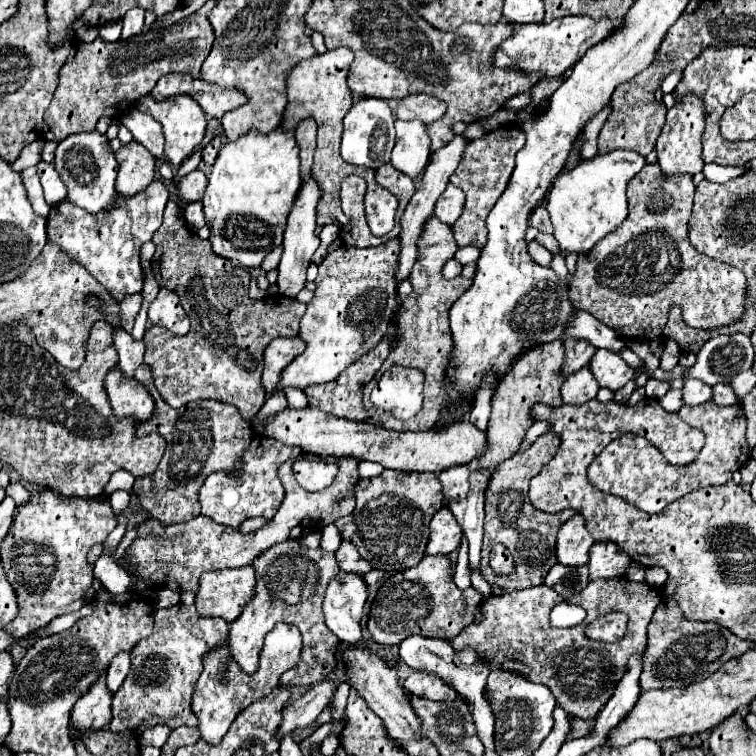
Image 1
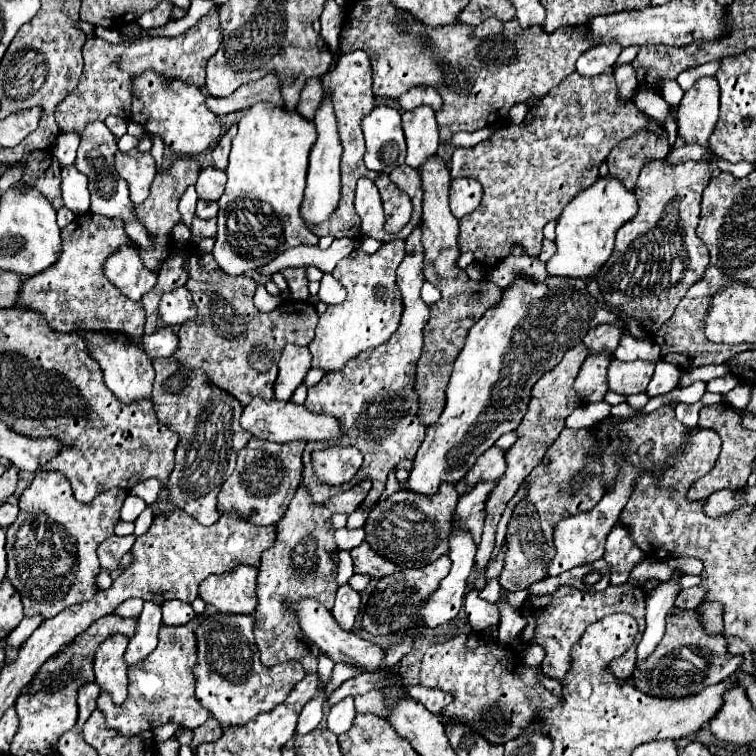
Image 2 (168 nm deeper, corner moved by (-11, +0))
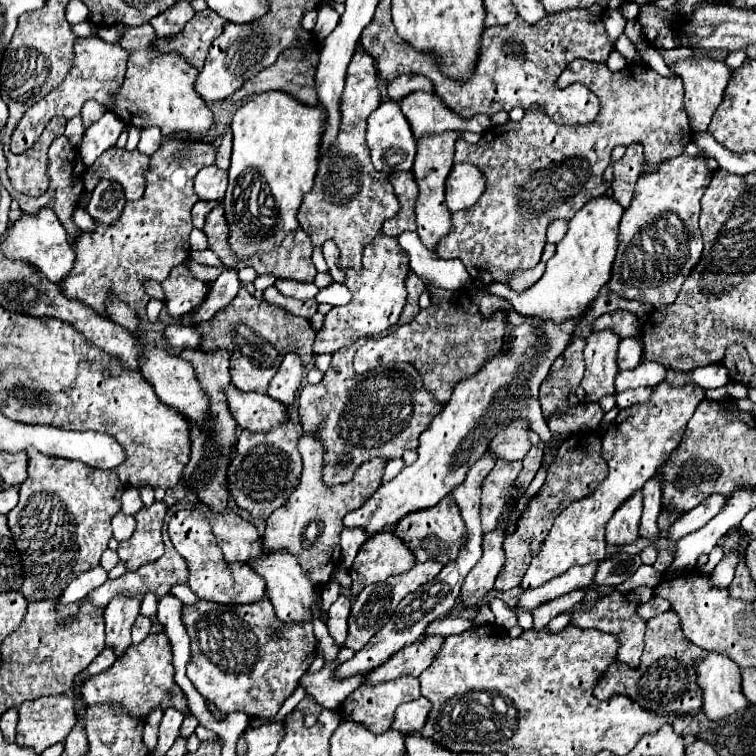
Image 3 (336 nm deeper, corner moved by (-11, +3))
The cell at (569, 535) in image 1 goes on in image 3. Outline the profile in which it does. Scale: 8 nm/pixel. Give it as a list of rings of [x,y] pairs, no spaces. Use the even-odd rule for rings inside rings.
[[[667,381],[655,387],[653,395],[643,405],[633,405],[623,409],[617,419],[609,425],[609,431],[603,437],[603,459],[609,465],[609,475],[599,487],[575,503],[571,503],[553,523],[547,539],[543,541],[539,553],[531,559],[529,569],[521,581],[523,589],[535,589],[549,579],[563,575],[573,565],[585,565],[595,559],[605,557],[605,525],[615,513],[615,509],[629,499],[655,471],[669,459],[671,451],[681,443],[685,425],[691,419],[697,403],[705,397],[705,389],[693,383],[675,387]]]

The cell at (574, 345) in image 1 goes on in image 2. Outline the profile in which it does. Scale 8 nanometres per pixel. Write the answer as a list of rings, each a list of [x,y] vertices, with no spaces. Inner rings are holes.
[[[603,324],[603,326],[595,326],[591,328],[585,338],[583,338],[583,344],[589,348],[591,354],[601,354],[601,352],[609,352],[613,354],[617,344],[619,344],[619,338],[621,338],[621,330],[617,326],[611,326],[611,324]]]

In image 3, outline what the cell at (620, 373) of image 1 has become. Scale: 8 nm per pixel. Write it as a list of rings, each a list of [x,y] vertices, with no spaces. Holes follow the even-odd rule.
[[[641,361],[639,367],[631,371],[619,371],[615,379],[617,391],[635,389],[635,387],[657,387],[661,381],[665,381],[667,371],[663,365],[655,361]]]

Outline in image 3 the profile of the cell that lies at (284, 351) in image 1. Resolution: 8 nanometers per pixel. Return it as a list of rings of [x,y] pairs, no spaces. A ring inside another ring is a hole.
[[[285,355],[275,379],[271,379],[267,395],[283,405],[295,403],[303,377],[303,363],[299,363],[299,355]]]

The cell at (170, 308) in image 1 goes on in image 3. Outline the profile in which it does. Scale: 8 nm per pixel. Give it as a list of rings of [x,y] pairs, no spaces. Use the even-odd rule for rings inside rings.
[[[181,263],[171,269],[171,275],[161,283],[167,295],[167,311],[171,317],[181,319],[185,313],[193,311],[207,297],[207,283],[193,277],[191,269]]]

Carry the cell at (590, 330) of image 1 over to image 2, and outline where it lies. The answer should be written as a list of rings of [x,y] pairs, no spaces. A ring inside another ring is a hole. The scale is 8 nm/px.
[[[623,334],[613,356],[623,360],[623,362],[631,362],[631,360],[659,362],[661,360],[661,348],[653,338],[637,340],[637,338],[629,336],[629,334]]]

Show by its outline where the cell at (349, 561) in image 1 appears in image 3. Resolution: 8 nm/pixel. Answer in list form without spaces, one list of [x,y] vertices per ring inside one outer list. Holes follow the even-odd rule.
[[[383,531],[383,535],[375,535],[375,539],[371,539],[371,543],[363,543],[353,567],[349,571],[353,583],[351,583],[351,595],[359,595],[363,587],[371,585],[371,583],[381,583],[391,575],[399,575],[409,571],[415,565],[415,555],[411,553],[411,549],[403,543],[403,539],[399,539],[393,531]]]

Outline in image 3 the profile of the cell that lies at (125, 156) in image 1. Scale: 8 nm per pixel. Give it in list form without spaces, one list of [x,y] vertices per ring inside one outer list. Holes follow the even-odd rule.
[[[119,147],[107,149],[91,167],[83,173],[85,191],[93,191],[101,179],[117,181],[123,185],[125,199],[135,201],[145,191],[145,171],[149,167],[149,157],[135,151],[125,151]]]

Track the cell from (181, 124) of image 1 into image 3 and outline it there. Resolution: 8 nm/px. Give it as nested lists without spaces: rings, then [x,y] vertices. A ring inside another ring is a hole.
[[[151,25],[125,27],[119,39],[119,45],[129,53],[127,73],[123,85],[113,93],[113,113],[125,123],[135,127],[159,127],[163,135],[189,131],[205,133],[213,125],[213,113],[199,99],[193,89],[195,75],[199,73],[191,67],[179,53],[163,53],[155,45],[157,35]]]

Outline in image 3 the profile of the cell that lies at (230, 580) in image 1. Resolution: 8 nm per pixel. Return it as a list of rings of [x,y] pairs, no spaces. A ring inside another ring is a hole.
[[[199,509],[177,511],[167,523],[167,533],[175,549],[187,561],[189,587],[199,599],[215,601],[215,603],[255,603],[263,599],[265,595],[263,577],[251,571],[247,563],[227,563],[223,559],[221,547],[217,545],[211,533],[211,525]]]

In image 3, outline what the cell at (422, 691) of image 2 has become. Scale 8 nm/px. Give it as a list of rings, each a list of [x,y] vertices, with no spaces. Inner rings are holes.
[[[421,697],[415,699],[411,703],[403,703],[397,711],[395,711],[395,719],[391,723],[389,729],[399,731],[401,735],[409,735],[409,733],[417,733],[421,731],[425,719],[427,719],[427,711],[431,709],[431,703]]]

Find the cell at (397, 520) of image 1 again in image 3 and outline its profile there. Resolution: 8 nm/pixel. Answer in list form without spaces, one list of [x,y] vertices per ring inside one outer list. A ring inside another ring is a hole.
[[[449,495],[445,499],[441,499],[435,507],[429,507],[427,511],[407,515],[407,519],[401,519],[393,527],[393,531],[411,547],[411,551],[419,563],[431,559],[431,561],[439,561],[443,565],[459,557],[459,551],[461,551],[465,537],[467,537],[465,523],[459,515],[459,507],[457,507],[455,499],[451,499]]]

